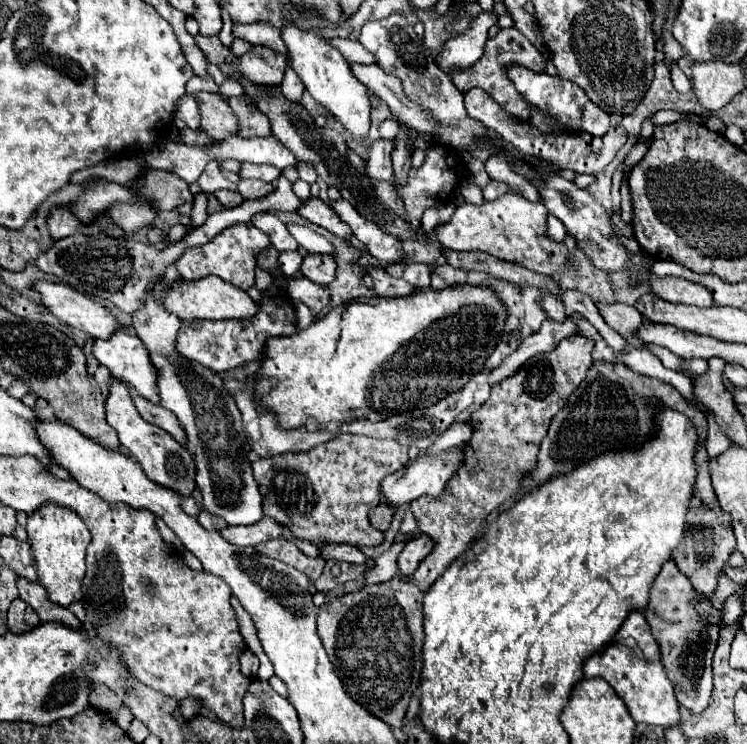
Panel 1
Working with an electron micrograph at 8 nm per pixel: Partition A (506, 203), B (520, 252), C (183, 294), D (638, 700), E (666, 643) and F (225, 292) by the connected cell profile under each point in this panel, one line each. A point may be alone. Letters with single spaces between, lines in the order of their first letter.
A B
C F
D
E

